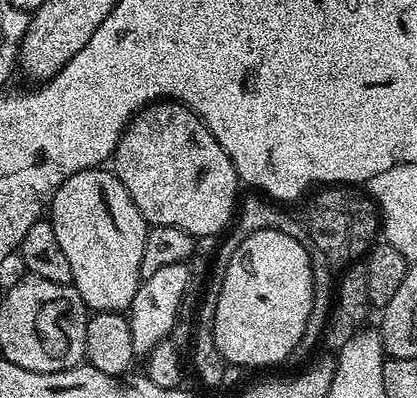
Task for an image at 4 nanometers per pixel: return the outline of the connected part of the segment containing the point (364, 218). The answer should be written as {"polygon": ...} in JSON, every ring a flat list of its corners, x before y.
{"polygon":[[348,185,322,187,315,193,318,194,306,209,306,221,304,217,304,229,314,240,313,248,318,248,327,257,325,260,338,271,361,262,375,244,374,236,380,233,380,214,374,198,361,188]]}

